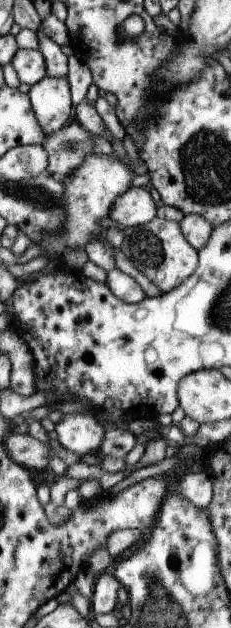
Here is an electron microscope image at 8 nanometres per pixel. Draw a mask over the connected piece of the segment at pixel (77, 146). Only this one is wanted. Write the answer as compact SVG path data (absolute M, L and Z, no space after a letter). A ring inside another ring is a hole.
M72 118L56 132L45 137L41 145L47 154L46 172L64 182L68 172L76 170L84 156L93 154L96 148L92 146L93 136Z

